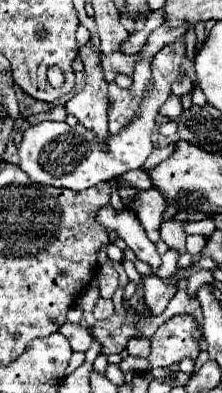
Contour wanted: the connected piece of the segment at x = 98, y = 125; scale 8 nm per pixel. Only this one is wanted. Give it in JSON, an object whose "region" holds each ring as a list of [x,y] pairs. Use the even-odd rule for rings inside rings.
{"region":[[[91,54],[87,58],[83,58],[85,64],[85,74],[87,74],[87,84],[83,88],[83,92],[75,94],[67,104],[67,112],[75,114],[79,124],[83,124],[85,128],[89,128],[97,140],[101,140],[101,144],[105,144],[105,140],[109,138],[109,130],[107,130],[107,82],[101,70],[101,54]]]}

